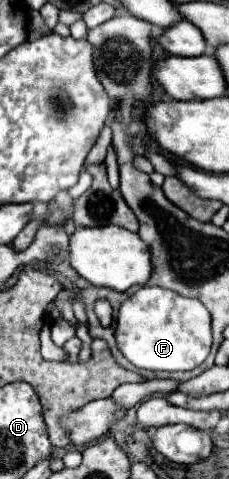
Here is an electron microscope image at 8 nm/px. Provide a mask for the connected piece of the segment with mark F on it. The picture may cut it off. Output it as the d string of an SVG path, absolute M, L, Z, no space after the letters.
M144 286L122 304L118 312L116 342L136 368L166 372L192 370L200 366L210 352L210 314L194 298L182 298L166 288Z

